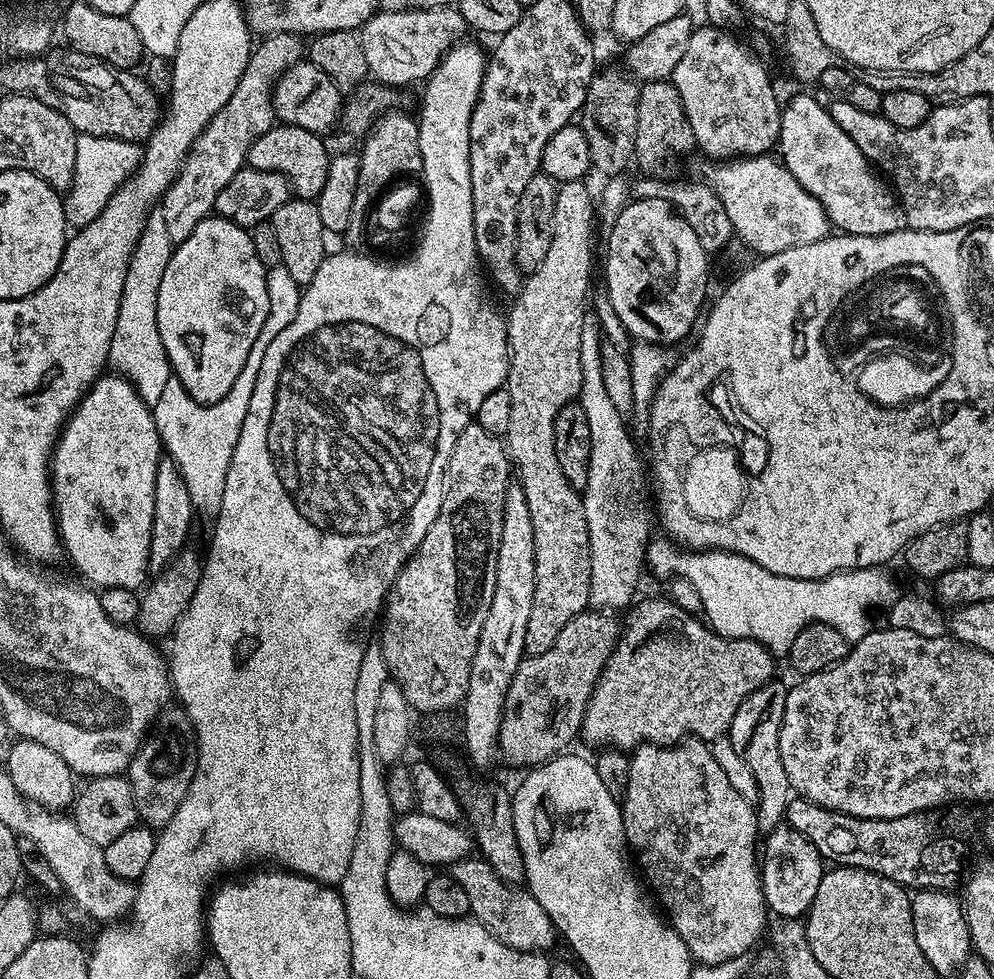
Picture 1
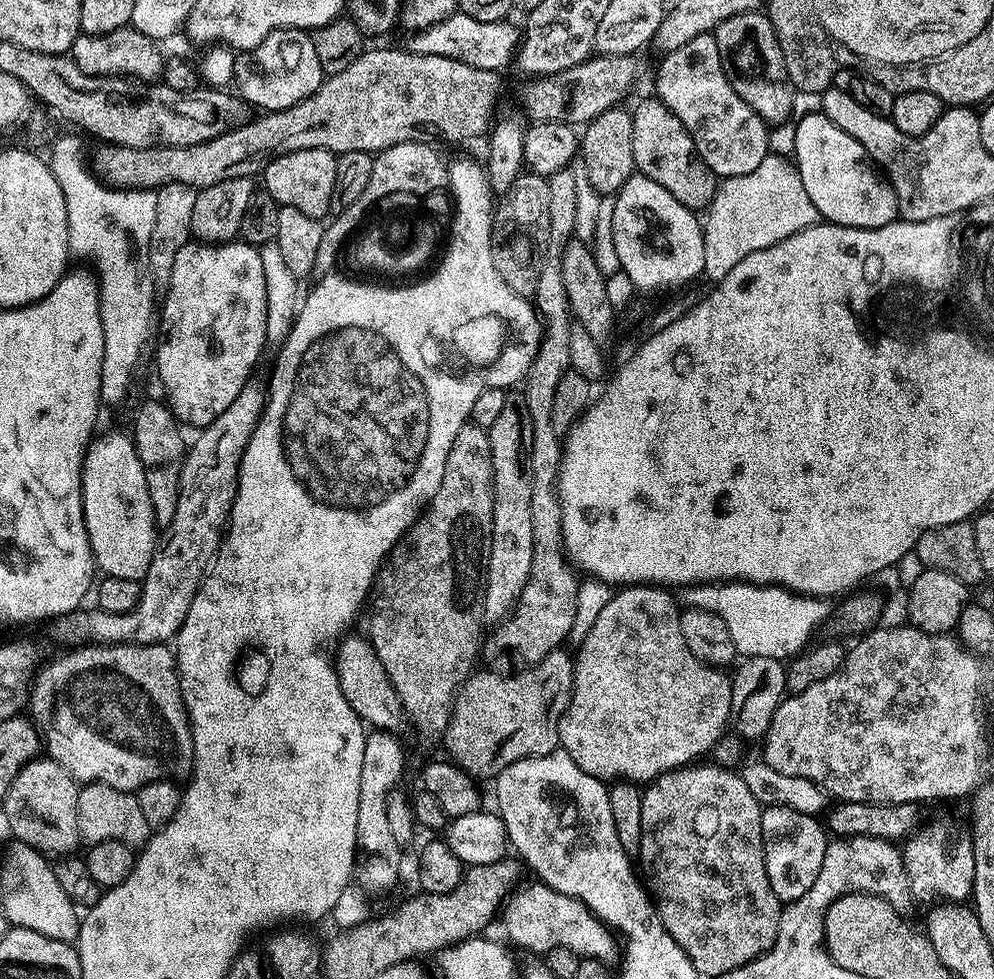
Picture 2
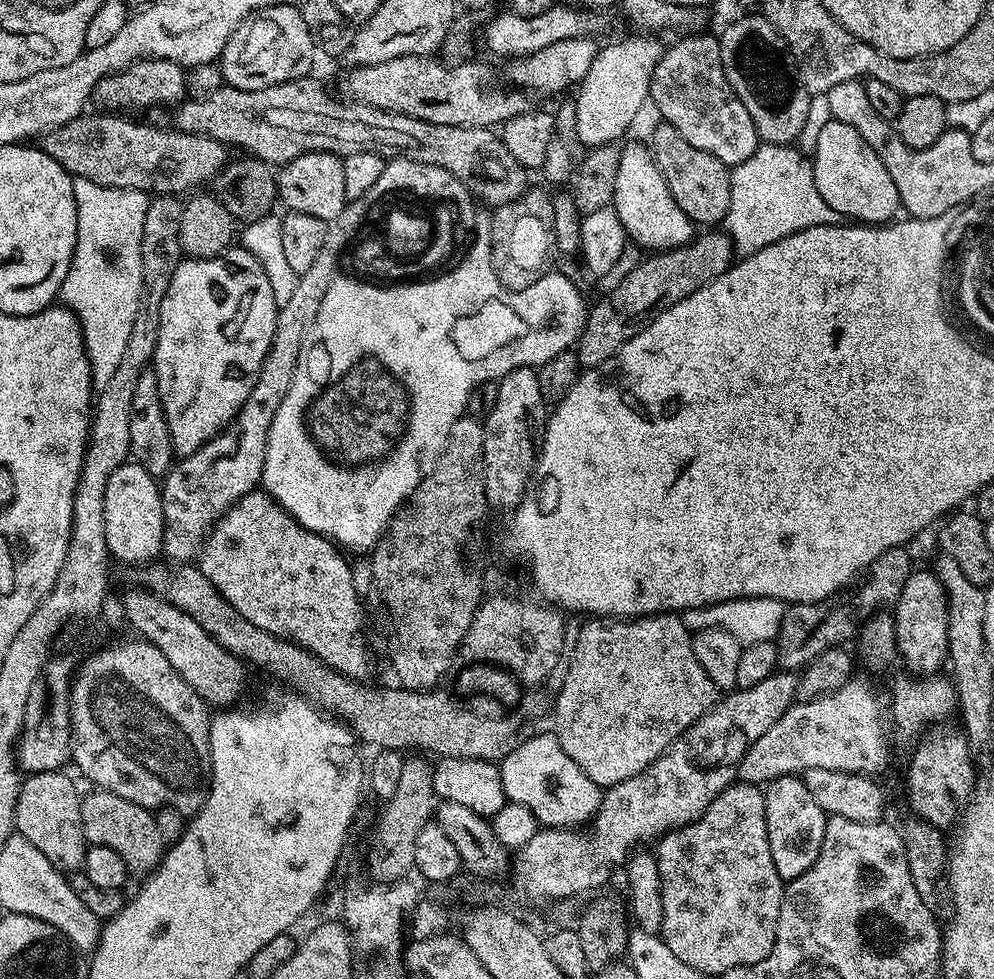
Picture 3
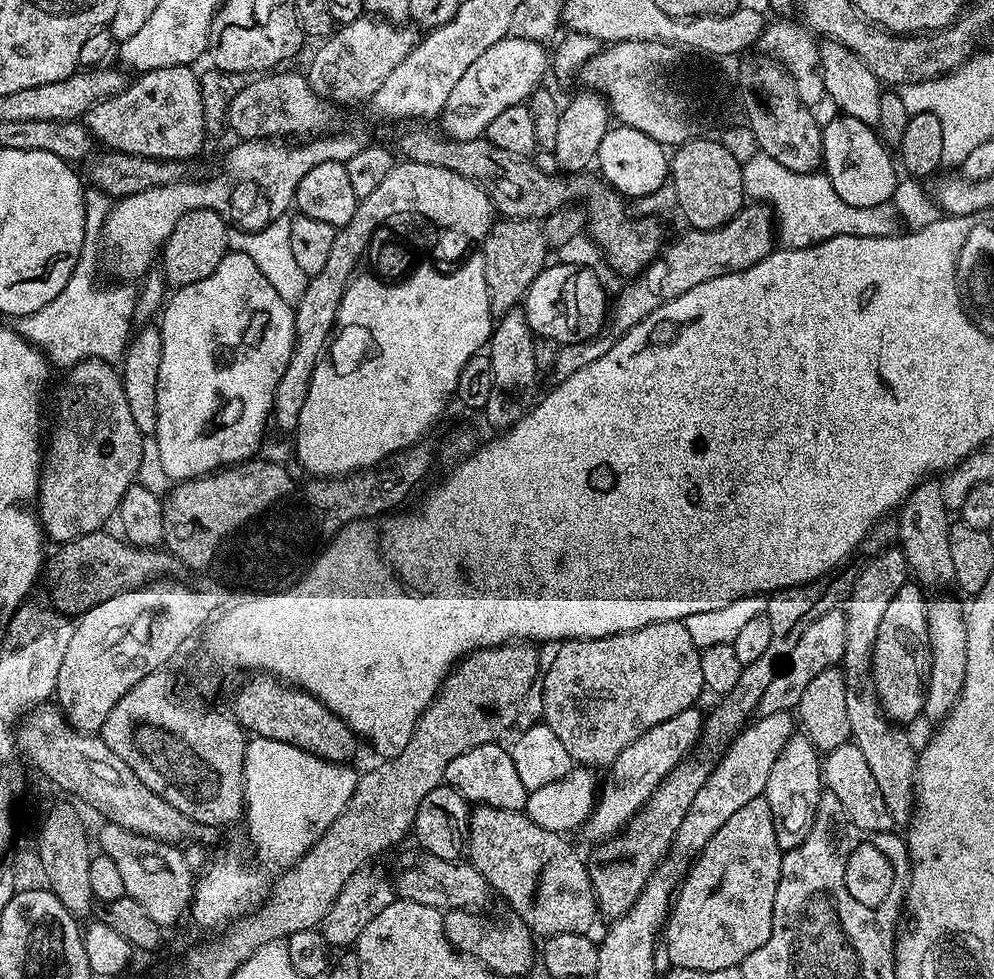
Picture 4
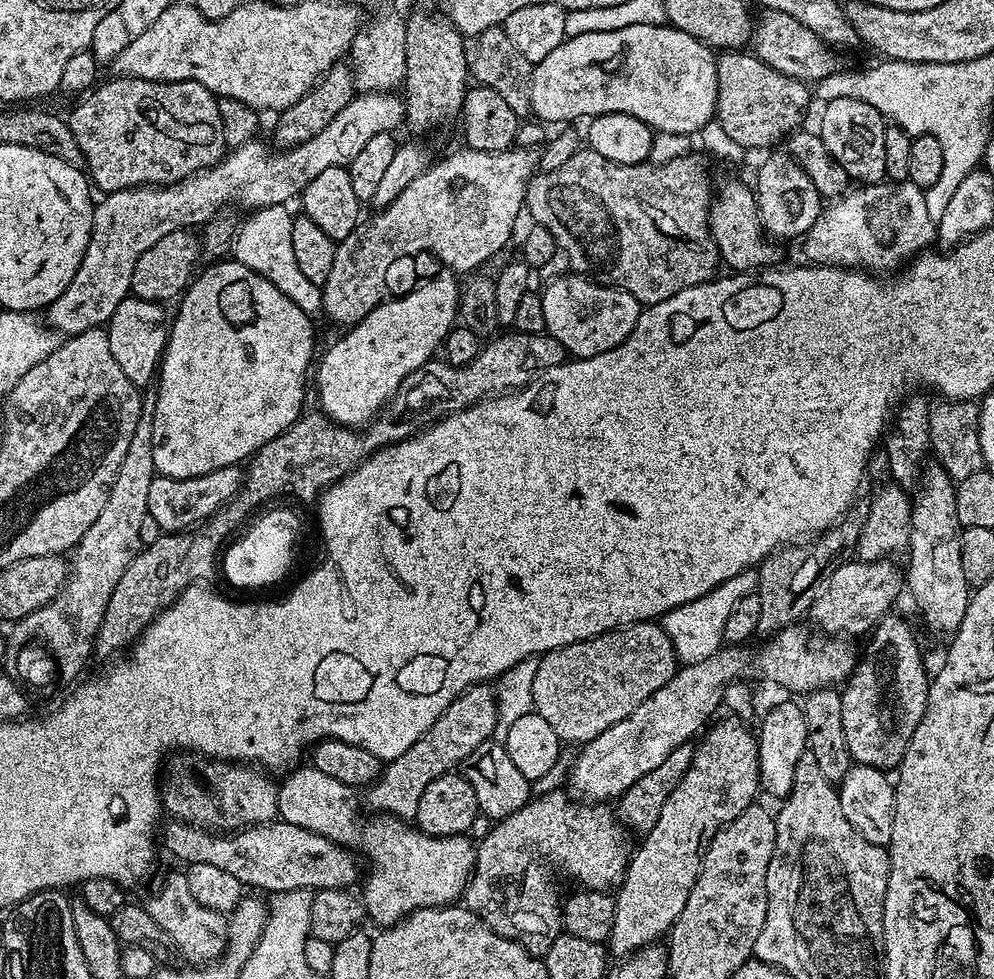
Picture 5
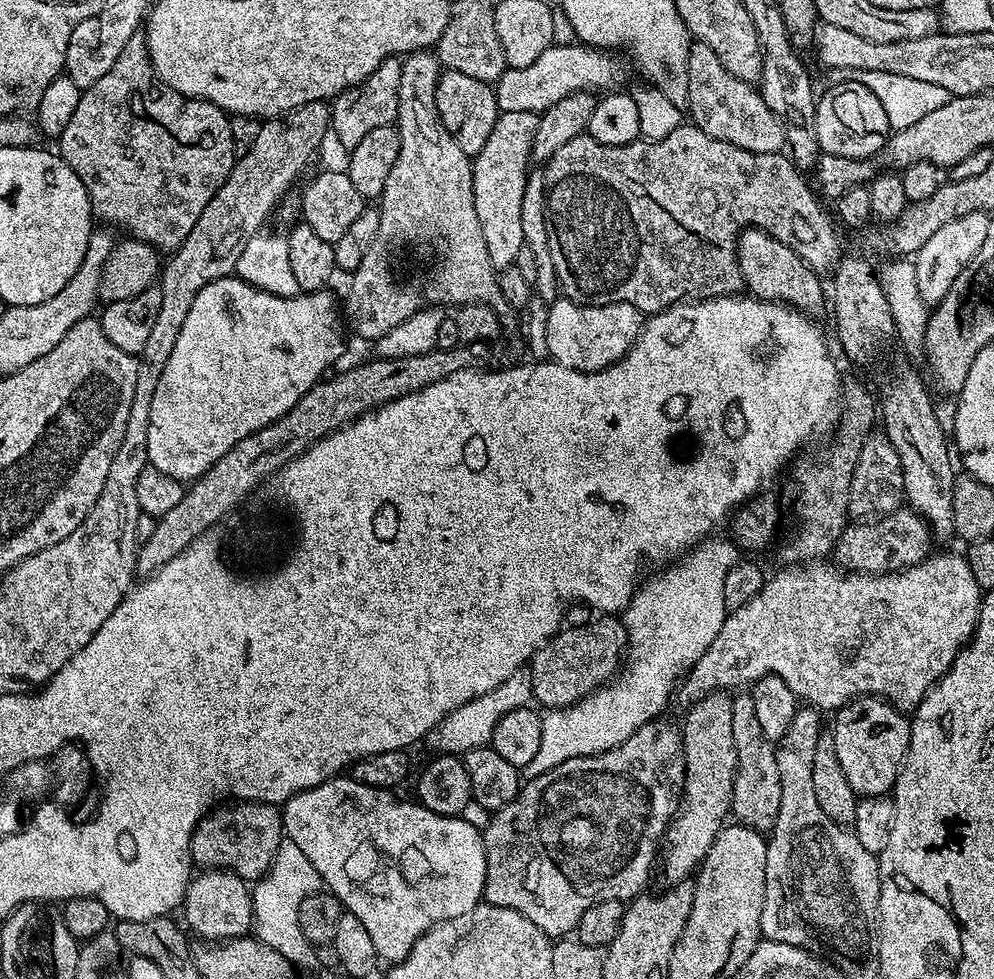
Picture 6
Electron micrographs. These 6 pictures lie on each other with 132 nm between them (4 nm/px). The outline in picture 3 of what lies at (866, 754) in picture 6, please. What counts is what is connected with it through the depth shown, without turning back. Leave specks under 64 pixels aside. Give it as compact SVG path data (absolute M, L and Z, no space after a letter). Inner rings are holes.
M914 570L910 578L906 578L906 586L902 586L902 594L894 601L894 615L896 651L899 659L904 659L905 666L909 668L907 671L920 678L939 673L943 669L940 667L945 667L948 658L946 638L948 603L946 590L942 590L942 582L938 582L935 571Z

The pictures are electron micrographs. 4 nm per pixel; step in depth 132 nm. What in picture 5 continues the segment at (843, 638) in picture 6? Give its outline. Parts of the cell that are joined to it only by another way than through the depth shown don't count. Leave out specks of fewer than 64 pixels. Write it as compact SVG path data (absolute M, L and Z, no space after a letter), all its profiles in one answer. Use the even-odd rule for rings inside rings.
M789 626L780 629L771 637L772 640L756 656L756 668L772 684L781 684L788 692L807 694L819 688L840 686L847 681L854 671L851 660L851 643L840 638L825 639L825 644L815 640L801 626ZM724 646L702 662L683 665L670 682L646 698L634 714L622 718L622 722L610 726L610 730L598 734L598 738L589 740L579 749L580 757L572 768L571 791L584 802L615 801L627 788L634 786L638 778L650 774L650 770L658 770L675 748L689 743L693 739L691 736L717 715L716 707L719 709L723 705L729 685L747 677L744 675L752 668L750 649L748 646Z

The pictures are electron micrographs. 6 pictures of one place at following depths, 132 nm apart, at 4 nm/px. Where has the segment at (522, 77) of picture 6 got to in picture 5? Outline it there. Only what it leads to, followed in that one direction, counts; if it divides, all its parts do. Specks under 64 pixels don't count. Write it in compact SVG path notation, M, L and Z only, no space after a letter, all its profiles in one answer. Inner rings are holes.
M667 23L622 26L622 30L569 36L534 65L530 78L531 115L540 122L576 120L579 116L591 118L617 112L646 122L656 132L691 137L714 120L716 98L713 49Z

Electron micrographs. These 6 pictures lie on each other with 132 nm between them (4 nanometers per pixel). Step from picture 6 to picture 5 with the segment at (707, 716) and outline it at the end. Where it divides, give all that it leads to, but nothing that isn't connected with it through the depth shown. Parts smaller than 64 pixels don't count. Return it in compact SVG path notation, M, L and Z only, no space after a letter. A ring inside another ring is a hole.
M739 718L728 719L732 720L717 719L703 733L704 741L700 745L698 743L695 745L690 770L686 770L686 774L678 782L670 798L666 798L666 806L662 806L662 814L658 814L658 822L654 822L652 829L643 837L644 845L637 852L635 849L631 853L628 872L614 892L616 909L610 937L610 952L613 957L631 956L640 948L655 945L659 941L656 939L663 932L664 935L671 933L673 924L682 914L682 906L686 906L686 898L690 898L690 890L694 890L694 882L702 870L708 843L727 824L734 822L734 818L738 818L742 810L749 808L757 799L756 792L761 791L760 746L757 737L753 729L752 732L748 729L749 725L745 721Z

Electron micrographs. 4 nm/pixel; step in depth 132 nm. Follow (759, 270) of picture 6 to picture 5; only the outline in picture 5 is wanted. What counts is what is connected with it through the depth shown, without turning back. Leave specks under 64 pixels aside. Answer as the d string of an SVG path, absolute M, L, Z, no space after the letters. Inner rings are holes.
M728 180L721 188L719 185L715 189L712 208L708 212L708 229L712 231L721 261L725 265L728 263L733 273L748 274L753 270L767 270L781 263L781 245L766 235L756 209L756 193L749 185L747 188L738 180Z

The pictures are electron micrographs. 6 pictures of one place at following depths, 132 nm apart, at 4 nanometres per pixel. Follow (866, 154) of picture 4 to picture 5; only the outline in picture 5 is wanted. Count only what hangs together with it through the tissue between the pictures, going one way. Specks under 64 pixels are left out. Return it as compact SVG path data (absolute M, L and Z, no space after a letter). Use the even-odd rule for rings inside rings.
M831 98L820 116L818 135L826 150L846 170L846 174L861 185L879 184L885 179L886 150L884 129L886 121L874 106L858 98Z

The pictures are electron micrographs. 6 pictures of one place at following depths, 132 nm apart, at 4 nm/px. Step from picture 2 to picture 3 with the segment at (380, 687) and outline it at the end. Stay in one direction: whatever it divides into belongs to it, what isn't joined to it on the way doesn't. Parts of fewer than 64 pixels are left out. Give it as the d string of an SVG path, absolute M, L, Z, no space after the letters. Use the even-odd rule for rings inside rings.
M253 490L233 504L200 546L200 573L222 594L222 598L242 618L280 640L288 640L314 654L326 666L357 682L368 682L372 676L372 648L364 633L364 608L356 593L352 568L344 561L345 553L332 541L309 532L267 492Z

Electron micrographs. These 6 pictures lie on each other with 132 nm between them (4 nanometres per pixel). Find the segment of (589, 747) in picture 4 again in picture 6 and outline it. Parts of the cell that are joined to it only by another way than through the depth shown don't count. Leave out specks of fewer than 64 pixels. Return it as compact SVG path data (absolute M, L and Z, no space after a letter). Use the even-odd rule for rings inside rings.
M612 614L596 619L600 620L592 620L581 628L565 627L532 656L532 694L537 705L545 704L543 707L548 710L569 708L596 689L603 688L621 671L628 647L623 619Z

